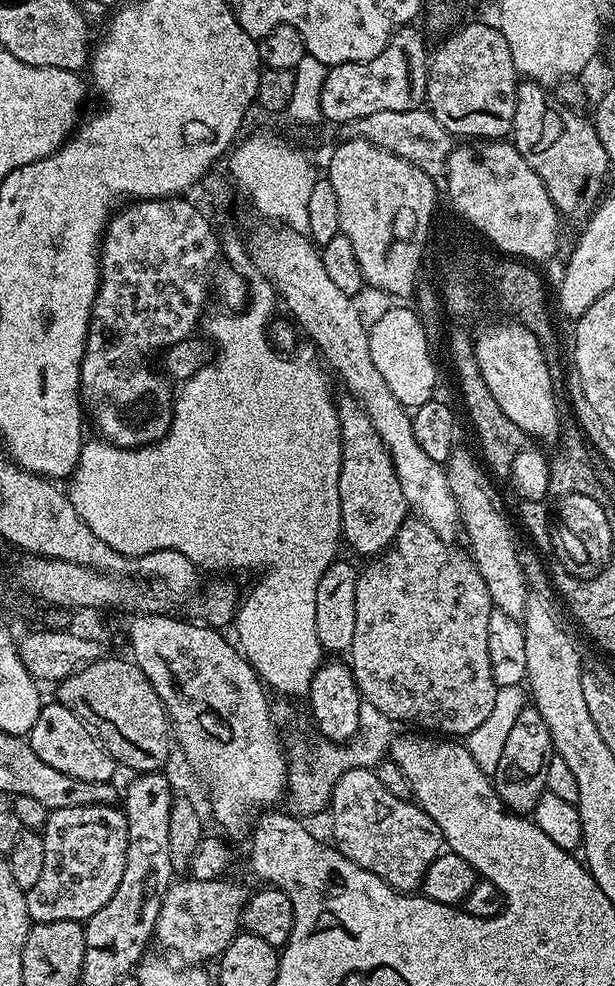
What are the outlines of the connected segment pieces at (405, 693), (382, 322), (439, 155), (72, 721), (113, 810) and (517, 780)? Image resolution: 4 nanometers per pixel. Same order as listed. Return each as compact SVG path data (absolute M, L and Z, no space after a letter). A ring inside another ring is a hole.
M419 518L405 519L404 524L398 530L389 548L385 548L379 558L372 558L357 575L358 598L356 599L356 617L354 618L354 642L350 649L350 667L352 677L360 691L363 703L374 706L383 716L387 716L393 722L401 720L404 726L415 726L420 730L427 730L432 734L443 734L448 738L466 738L490 715L494 710L494 698L496 697L496 683L492 681L490 670L490 650L486 650L486 626L490 626L490 614L494 610L490 590L486 590L486 582L482 582L482 574L478 574L476 564L467 551L459 552L447 544L447 539L442 538L441 533L435 532L428 523Z
M404 306L388 309L375 323L371 323L368 341L370 356L378 369L378 374L385 379L386 386L401 405L414 410L435 397L436 366L430 354L432 346L427 342L415 309Z
M421 106L414 110L382 110L382 114L366 114L366 118L358 118L343 125L343 135L348 138L359 138L370 142L375 148L386 150L422 170L428 176L440 178L445 175L448 167L448 155L454 147L454 137L447 132L428 111L427 107Z
M59 702L51 703L41 707L38 722L34 722L32 727L30 743L34 754L38 754L46 766L54 766L54 770L62 770L62 774L71 774L73 778L86 778L86 782L111 781L112 775L118 772L118 765L112 755L77 716L66 710L66 706Z
M95 804L94 806L74 806L70 810L51 810L48 813L48 820L45 822L42 831L44 845L46 846L46 858L42 865L42 875L38 877L38 883L31 890L24 894L26 906L28 907L28 919L32 924L41 924L42 922L70 922L78 920L87 922L110 898L114 898L114 890L118 890L118 882L122 882L122 870L126 866L126 846L128 845L128 824L124 820L124 813L119 807L109 806L107 804Z
M525 706L522 714L514 718L514 727L506 737L506 746L502 746L502 758L498 758L494 773L496 796L508 811L517 814L535 813L536 803L546 791L546 769L550 767L553 755L550 726L546 726L535 706Z

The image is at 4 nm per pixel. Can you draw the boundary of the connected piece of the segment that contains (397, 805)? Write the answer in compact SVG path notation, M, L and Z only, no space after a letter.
M351 768L346 770L346 774L342 774L342 778L338 778L332 791L331 812L331 839L340 855L362 866L362 870L370 870L370 874L382 878L382 882L386 882L398 892L415 893L423 885L430 862L434 862L436 857L441 855L440 831L430 814L426 814L424 809L411 799L403 800L390 794L371 768Z

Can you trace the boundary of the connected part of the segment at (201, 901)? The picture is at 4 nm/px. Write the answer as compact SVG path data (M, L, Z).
M180 878L169 884L164 895L160 897L154 933L155 943L177 952L184 962L215 961L241 931L240 915L249 897L242 885L231 884L226 879Z

